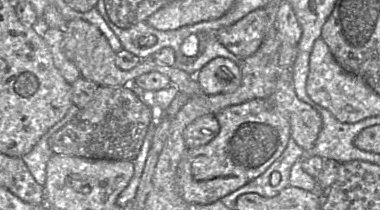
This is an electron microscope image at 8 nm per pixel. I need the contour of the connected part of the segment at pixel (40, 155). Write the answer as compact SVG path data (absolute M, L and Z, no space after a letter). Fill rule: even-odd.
M72 104L66 115L40 138L28 154L21 157L39 185L45 185L47 163L53 155L49 146L51 136L69 123L78 114L79 110L77 106Z

